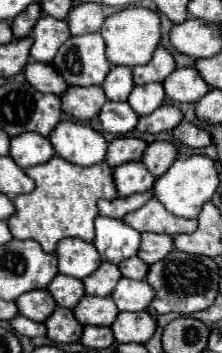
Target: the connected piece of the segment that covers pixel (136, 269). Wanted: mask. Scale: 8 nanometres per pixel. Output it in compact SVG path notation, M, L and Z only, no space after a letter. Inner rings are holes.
M132 256L130 260L124 260L120 264L120 272L132 280L144 280L148 274L148 264L142 262L138 256Z

